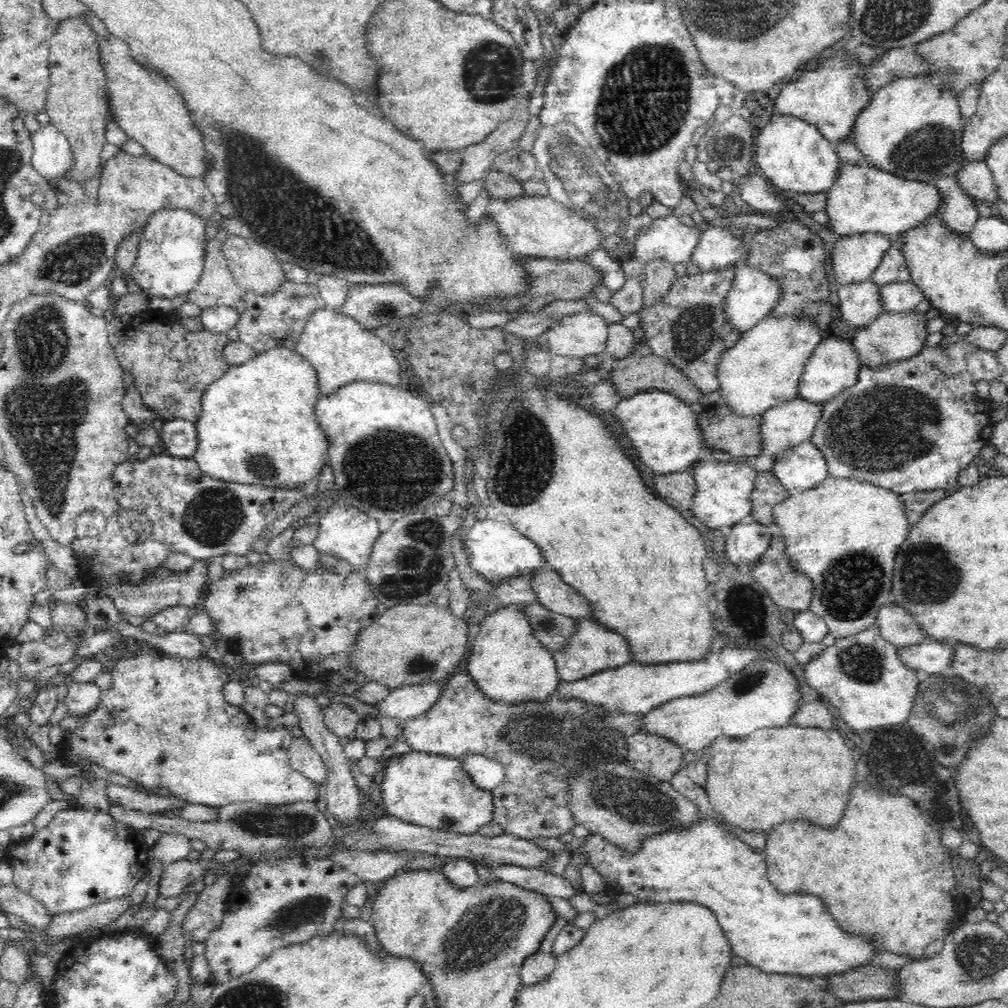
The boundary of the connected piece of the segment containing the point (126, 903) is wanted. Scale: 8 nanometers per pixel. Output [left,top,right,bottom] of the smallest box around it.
[41,894,134,937]

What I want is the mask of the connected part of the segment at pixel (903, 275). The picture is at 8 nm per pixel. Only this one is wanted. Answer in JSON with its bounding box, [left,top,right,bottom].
[871,233,911,286]

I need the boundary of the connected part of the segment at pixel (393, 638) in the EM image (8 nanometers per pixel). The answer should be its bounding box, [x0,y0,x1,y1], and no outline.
[354,601,470,688]

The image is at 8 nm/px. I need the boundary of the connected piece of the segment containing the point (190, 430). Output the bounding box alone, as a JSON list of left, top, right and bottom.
[160,420,200,458]

